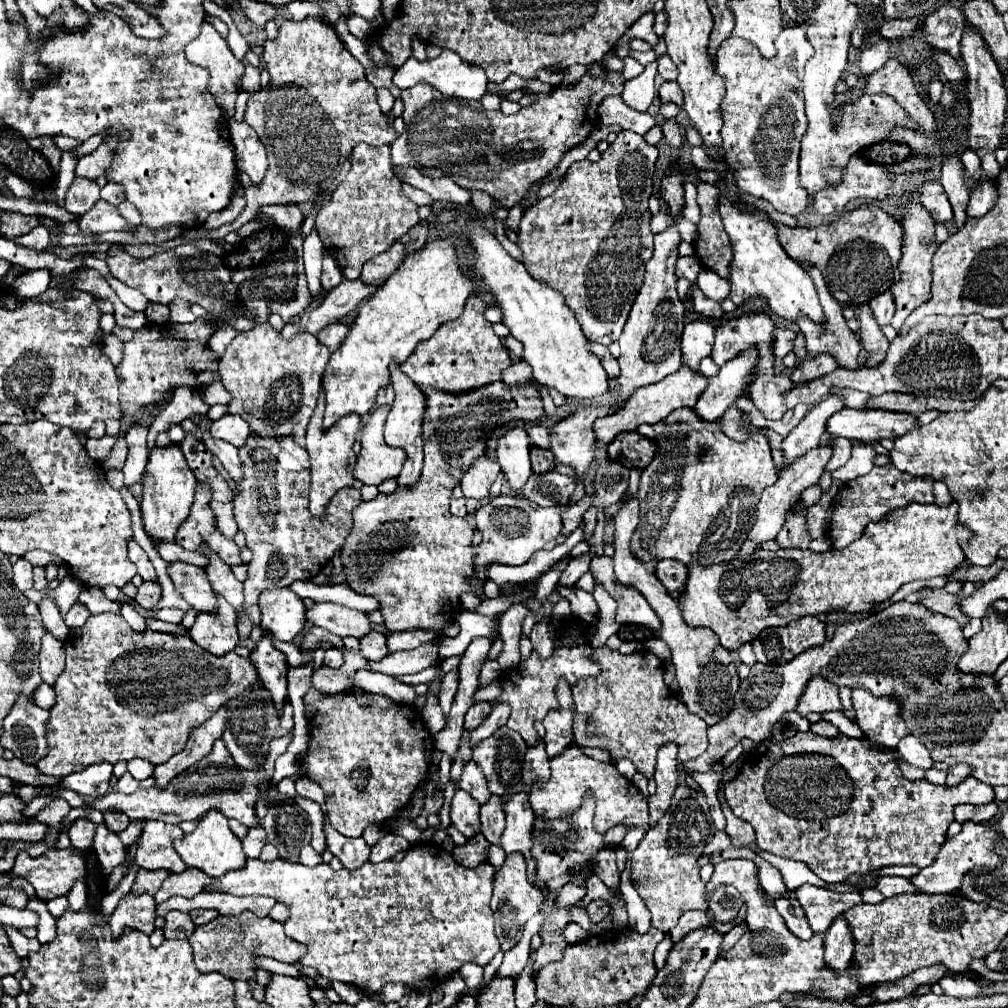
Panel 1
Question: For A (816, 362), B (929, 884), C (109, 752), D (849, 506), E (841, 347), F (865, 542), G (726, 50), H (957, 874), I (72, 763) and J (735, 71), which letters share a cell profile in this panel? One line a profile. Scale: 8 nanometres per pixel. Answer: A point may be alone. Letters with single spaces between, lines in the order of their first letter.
A
B H
C I
D
E
F
G J

